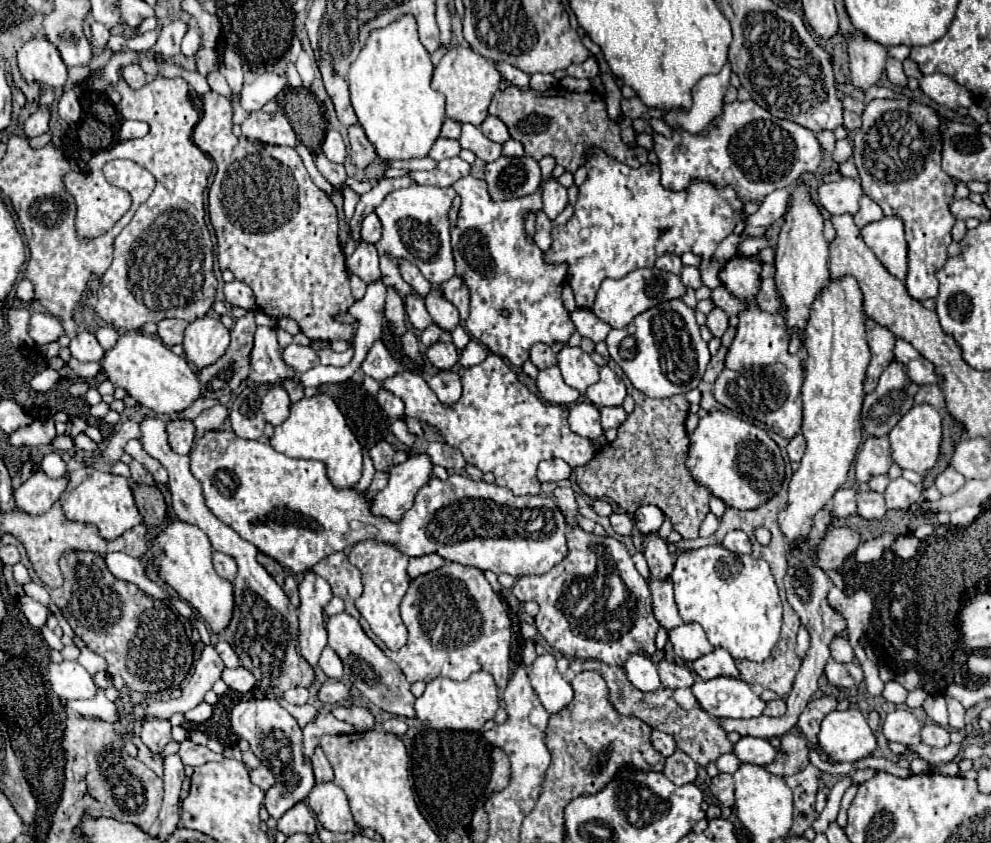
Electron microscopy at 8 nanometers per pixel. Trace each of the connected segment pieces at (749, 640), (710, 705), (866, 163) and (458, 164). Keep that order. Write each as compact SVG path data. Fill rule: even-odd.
M722 545L682 551L676 557L674 571L674 595L680 617L688 621L696 621L706 631L708 641L714 647L726 649L734 659L748 659L748 661L764 661L770 657L772 649L780 639L780 625L782 625L782 601L778 597L778 587L770 573L770 567L762 559L754 559L752 555L734 555L726 551Z
M716 677L692 685L692 693L702 709L714 717L750 719L760 717L766 703L750 689L750 685L736 677Z
M874 99L862 113L862 127L854 135L854 165L860 173L864 193L876 201L886 217L900 217L906 225L906 241L908 241L908 273L904 285L908 293L916 299L928 299L938 295L938 281L934 273L946 263L946 247L950 245L950 229L954 225L954 217L948 211L948 203L952 201L954 183L952 179L940 169L940 119L930 105L922 103L908 103L908 101L886 101Z
M460 157L444 159L432 171L410 171L408 177L418 185L434 185L434 187L450 187L460 177L470 173L470 165Z

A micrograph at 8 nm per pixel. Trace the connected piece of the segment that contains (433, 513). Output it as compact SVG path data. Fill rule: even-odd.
M208 431L194 441L190 453L192 475L202 483L204 499L210 511L228 523L242 539L254 543L262 553L276 559L282 567L292 573L304 573L306 569L320 563L326 555L344 551L358 541L376 539L392 543L408 557L422 557L436 553L446 561L478 567L482 571L494 571L496 575L508 573L512 577L522 575L544 575L558 565L566 555L564 517L552 497L524 495L516 497L510 489L494 483L472 481L464 475L450 475L446 481L430 479L416 495L412 509L400 523L390 523L384 517L370 515L370 501L356 489L334 489L326 477L322 461L292 459L284 453L274 451L268 443L248 441L236 437L232 431Z

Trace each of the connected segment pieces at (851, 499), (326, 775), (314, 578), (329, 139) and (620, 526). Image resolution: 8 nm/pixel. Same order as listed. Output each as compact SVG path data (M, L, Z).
M852 487L838 489L832 497L830 511L832 511L832 517L836 517L836 519L844 519L844 517L854 515L856 513L856 491Z
M316 747L314 751L314 757L312 757L312 767L314 767L314 777L316 777L316 783L322 783L322 781L332 781L334 775L332 775L332 767L330 763L326 761L324 753L320 747Z
M306 571L300 583L300 653L302 657L318 669L318 659L326 647L326 629L324 629L324 607L332 599L332 589L314 571Z
M334 129L326 131L324 143L322 143L322 153L334 163L344 163L346 145L344 145L344 139L342 139L342 135L338 131L334 131Z
M612 513L610 525L618 535L630 535L632 533L632 519L626 513Z

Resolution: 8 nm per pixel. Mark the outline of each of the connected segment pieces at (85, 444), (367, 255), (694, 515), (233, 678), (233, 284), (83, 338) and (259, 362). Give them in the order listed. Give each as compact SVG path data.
M80 433L78 437L74 437L74 447L80 451L94 451L98 445L86 433Z
M362 243L348 259L346 259L348 271L358 275L362 281L370 283L380 279L380 269L378 269L378 253L376 247L370 243Z
M610 359L608 367L616 371L626 383L628 393L636 401L636 409L628 419L618 427L618 439L602 447L596 457L576 467L576 483L584 495L590 499L612 499L622 511L634 515L640 505L656 505L662 509L670 519L674 529L684 539L696 539L702 519L706 517L708 509L708 489L700 487L696 479L690 475L686 467L688 455L688 435L686 435L686 415L688 415L688 401L684 395L672 395L666 399L652 399L642 391L634 389L626 373Z
M236 667L236 669L224 669L222 671L222 681L238 693L246 693L256 685L256 679L250 671L246 671L244 667Z
M230 281L224 285L224 295L226 295L226 303L234 305L234 307L242 307L242 309L256 309L256 301L254 301L254 293L252 289L242 283L242 281Z
M82 331L78 333L72 341L70 341L70 353L74 359L78 359L80 363L88 363L88 361L94 361L98 363L104 355L104 349L100 347L100 343L96 341L94 333L88 333L88 331Z
M258 327L254 335L254 347L250 353L248 381L258 385L282 383L296 375L294 367L288 367L276 353L276 333L272 327Z

